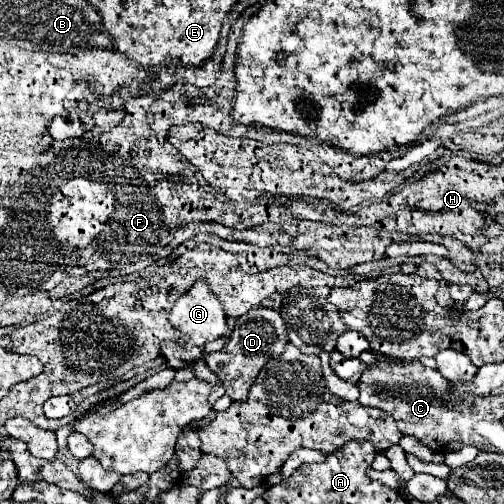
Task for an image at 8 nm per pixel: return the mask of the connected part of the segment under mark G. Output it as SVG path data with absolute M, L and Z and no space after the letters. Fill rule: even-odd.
M198 280L184 296L180 296L174 302L168 320L178 332L184 334L180 340L162 342L162 354L166 358L166 364L174 370L182 370L182 368L188 368L188 366L200 362L204 358L204 344L210 340L216 340L228 332L222 304L212 296L212 292L208 292L208 284L204 284L204 280Z

